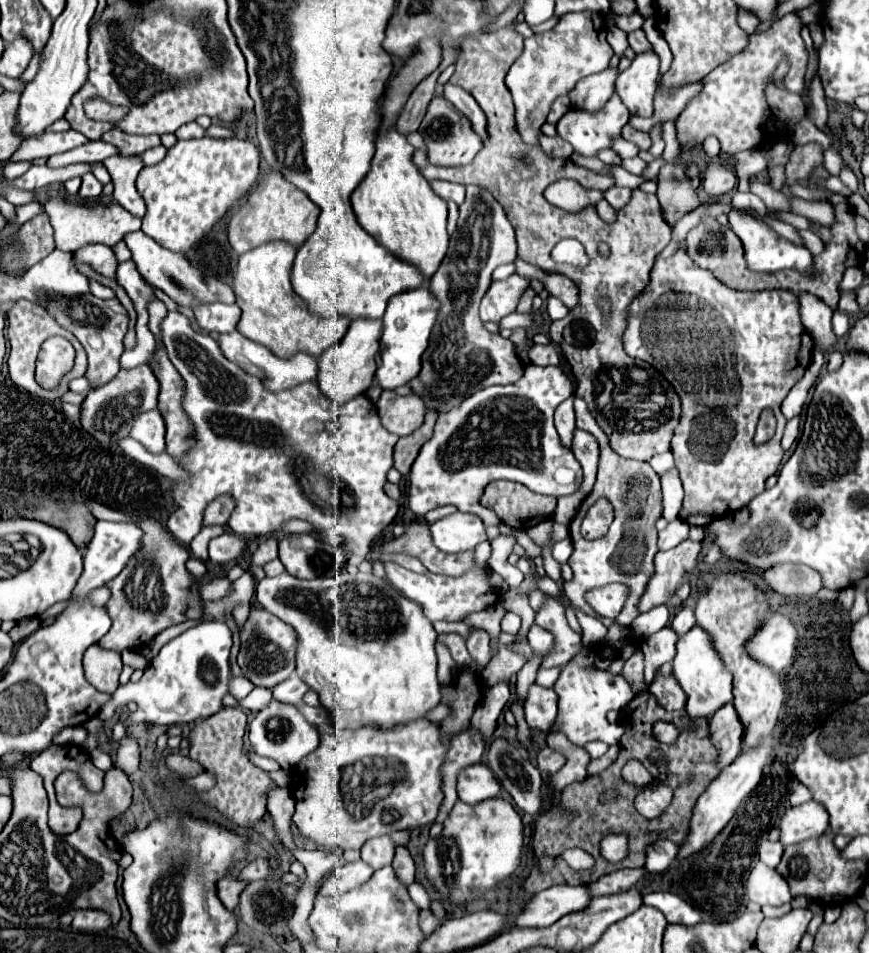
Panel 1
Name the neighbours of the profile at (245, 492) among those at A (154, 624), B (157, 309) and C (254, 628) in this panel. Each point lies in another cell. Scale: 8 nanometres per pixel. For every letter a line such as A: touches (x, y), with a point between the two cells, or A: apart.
A: touches (173, 536)
B: touches (161, 324)
C: apart

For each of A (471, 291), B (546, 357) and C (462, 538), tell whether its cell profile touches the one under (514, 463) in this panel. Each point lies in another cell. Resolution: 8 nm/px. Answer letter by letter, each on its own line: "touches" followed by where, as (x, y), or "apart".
A: touches (483, 388)
B: touches (543, 365)
C: touches (471, 514)

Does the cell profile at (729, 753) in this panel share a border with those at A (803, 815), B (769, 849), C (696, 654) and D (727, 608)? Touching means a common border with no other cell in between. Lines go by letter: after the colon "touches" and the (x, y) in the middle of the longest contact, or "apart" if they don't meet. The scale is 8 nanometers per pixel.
A: apart
B: apart
C: touches (719, 708)
D: touches (742, 723)

